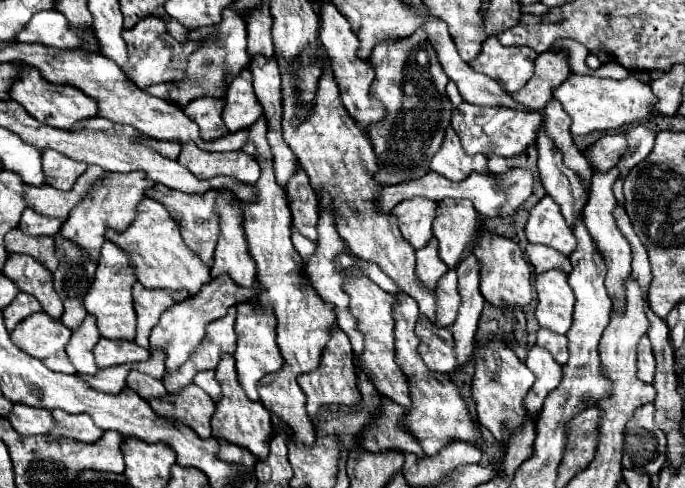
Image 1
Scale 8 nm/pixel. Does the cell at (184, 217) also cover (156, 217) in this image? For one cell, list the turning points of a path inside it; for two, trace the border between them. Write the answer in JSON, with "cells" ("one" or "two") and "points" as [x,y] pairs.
{"cells":"two","points":[[145,197],[156,200],[156,202],[159,202],[166,208],[172,220],[178,224],[182,238],[188,245],[188,248],[209,267]]}

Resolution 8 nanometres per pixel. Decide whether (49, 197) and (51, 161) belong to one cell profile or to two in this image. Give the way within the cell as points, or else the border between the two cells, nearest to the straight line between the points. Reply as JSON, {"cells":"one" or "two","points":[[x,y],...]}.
{"cells":"two","points":[[46,185],[53,186],[58,190],[71,190],[74,187],[74,184],[78,181],[78,178],[86,171],[87,165]]}

